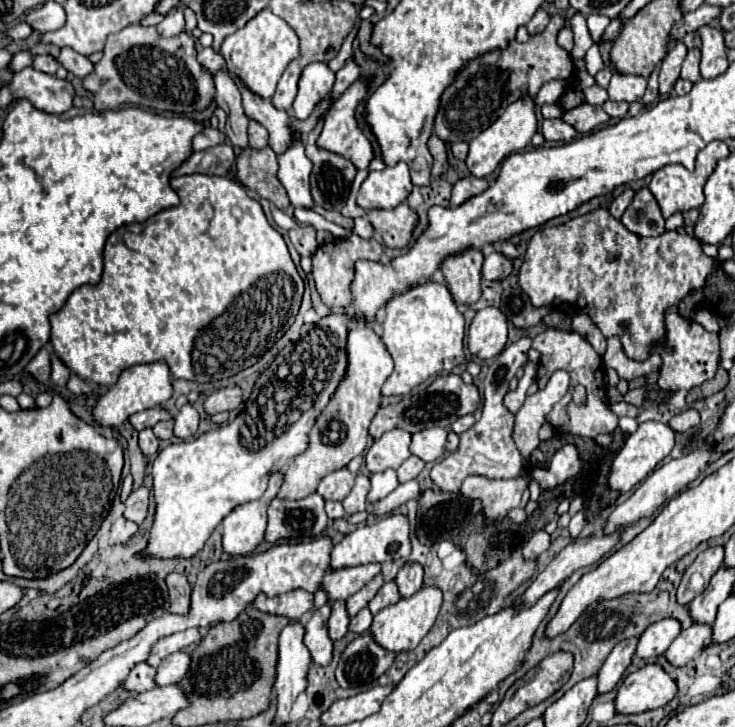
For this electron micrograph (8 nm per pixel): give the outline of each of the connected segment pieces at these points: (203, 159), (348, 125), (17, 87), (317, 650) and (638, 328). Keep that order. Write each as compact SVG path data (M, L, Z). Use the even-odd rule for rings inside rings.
M219 144L201 152L193 152L189 160L185 160L173 176L185 174L215 174L215 176L229 176L235 164L235 152L229 144Z
M371 76L369 78L359 78L355 80L329 108L327 116L325 116L325 126L323 126L323 132L317 140L317 144L325 150L331 150L347 160L353 162L353 166L357 170L367 170L369 168L369 162L373 160L373 146L371 142L367 140L367 136L363 134L359 122L357 122L357 104L367 96L367 90L369 90L369 82L371 82Z
M23 68L11 80L11 94L15 98L27 98L37 110L49 114L63 114L73 106L73 84L59 80L57 76L39 72L35 68Z
M331 604L317 608L311 620L305 624L305 646L311 652L311 658L319 666L327 666L333 658L333 642L327 636L327 618L331 614Z
M597 208L589 214L571 218L565 224L537 230L529 242L523 266L519 270L519 286L529 294L533 306L545 306L559 300L567 302L573 312L589 314L603 336L621 338L629 358L645 360L649 356L651 342L663 336L665 308L677 306L687 292L701 288L713 268L715 260L705 256L699 242L695 242L689 234L671 230L655 238L641 238L613 218L607 208ZM623 322L629 322L629 326L623 328Z

